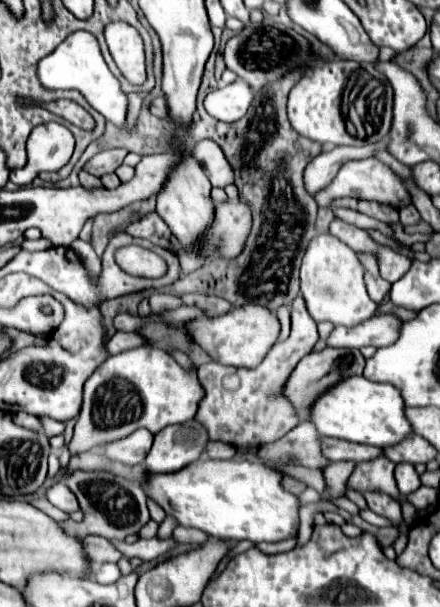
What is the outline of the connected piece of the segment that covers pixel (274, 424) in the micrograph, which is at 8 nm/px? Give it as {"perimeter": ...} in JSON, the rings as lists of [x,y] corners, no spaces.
{"perimeter":[[[296,296],[292,302],[290,336],[282,342],[276,342],[256,368],[234,368],[218,362],[202,364],[198,368],[198,378],[206,390],[206,396],[200,404],[196,420],[206,424],[210,440],[220,440],[232,444],[234,448],[258,448],[260,444],[274,442],[296,428],[300,420],[290,400],[282,396],[282,384],[286,384],[286,378],[292,374],[296,364],[314,348],[316,342],[316,322],[306,312],[302,296]]]}

